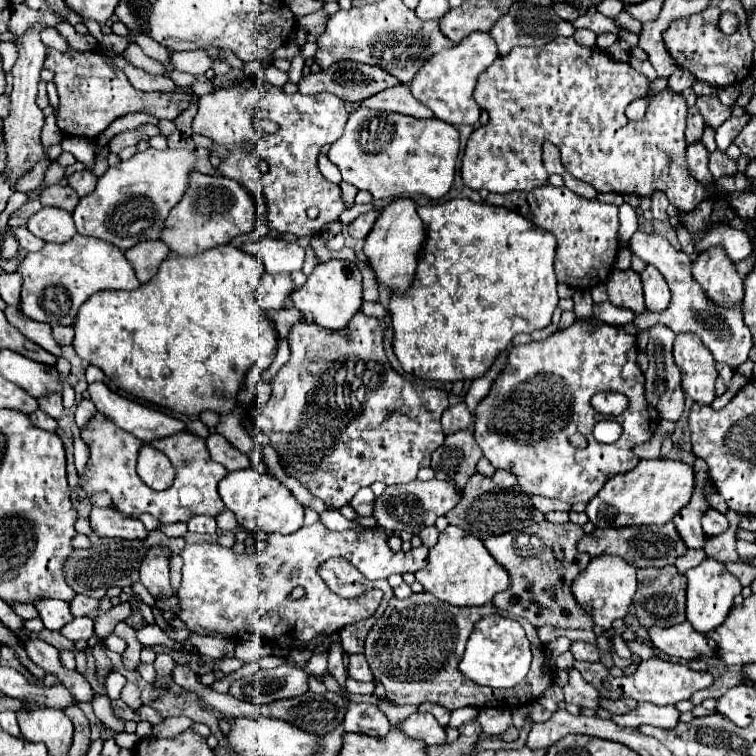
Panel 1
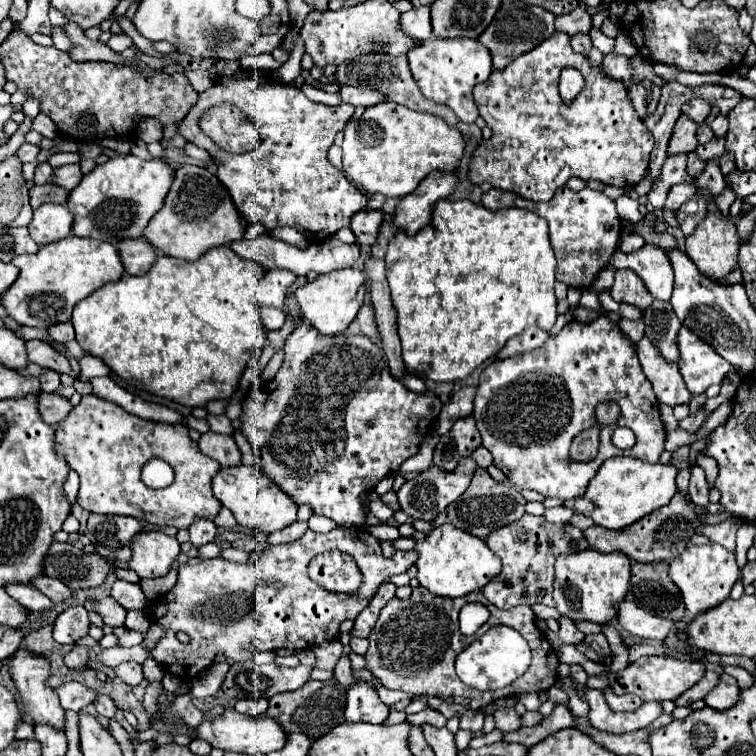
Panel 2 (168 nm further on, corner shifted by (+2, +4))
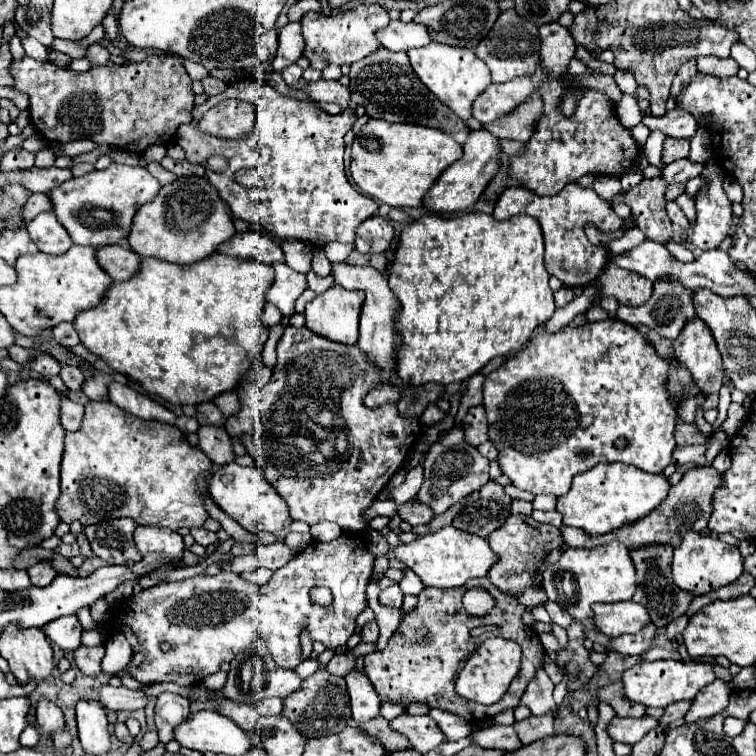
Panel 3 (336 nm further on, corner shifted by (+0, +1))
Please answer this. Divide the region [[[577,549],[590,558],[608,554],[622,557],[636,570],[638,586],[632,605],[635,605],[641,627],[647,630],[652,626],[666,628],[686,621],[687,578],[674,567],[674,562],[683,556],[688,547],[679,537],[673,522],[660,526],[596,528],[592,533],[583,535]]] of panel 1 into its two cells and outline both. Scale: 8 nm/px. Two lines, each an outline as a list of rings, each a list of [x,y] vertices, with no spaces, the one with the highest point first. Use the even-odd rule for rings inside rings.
[[[673,522],[665,525],[638,526],[632,528],[596,528],[592,533],[584,534],[577,544],[579,553],[586,553],[590,558],[600,555],[622,557],[635,570],[642,568],[660,568],[671,565],[688,550],[679,537]]]
[[[674,564],[636,570],[636,577],[638,586],[632,605],[635,605],[636,617],[638,617],[641,627],[645,627],[647,630],[652,626],[666,628],[686,621],[687,578],[679,573]]]

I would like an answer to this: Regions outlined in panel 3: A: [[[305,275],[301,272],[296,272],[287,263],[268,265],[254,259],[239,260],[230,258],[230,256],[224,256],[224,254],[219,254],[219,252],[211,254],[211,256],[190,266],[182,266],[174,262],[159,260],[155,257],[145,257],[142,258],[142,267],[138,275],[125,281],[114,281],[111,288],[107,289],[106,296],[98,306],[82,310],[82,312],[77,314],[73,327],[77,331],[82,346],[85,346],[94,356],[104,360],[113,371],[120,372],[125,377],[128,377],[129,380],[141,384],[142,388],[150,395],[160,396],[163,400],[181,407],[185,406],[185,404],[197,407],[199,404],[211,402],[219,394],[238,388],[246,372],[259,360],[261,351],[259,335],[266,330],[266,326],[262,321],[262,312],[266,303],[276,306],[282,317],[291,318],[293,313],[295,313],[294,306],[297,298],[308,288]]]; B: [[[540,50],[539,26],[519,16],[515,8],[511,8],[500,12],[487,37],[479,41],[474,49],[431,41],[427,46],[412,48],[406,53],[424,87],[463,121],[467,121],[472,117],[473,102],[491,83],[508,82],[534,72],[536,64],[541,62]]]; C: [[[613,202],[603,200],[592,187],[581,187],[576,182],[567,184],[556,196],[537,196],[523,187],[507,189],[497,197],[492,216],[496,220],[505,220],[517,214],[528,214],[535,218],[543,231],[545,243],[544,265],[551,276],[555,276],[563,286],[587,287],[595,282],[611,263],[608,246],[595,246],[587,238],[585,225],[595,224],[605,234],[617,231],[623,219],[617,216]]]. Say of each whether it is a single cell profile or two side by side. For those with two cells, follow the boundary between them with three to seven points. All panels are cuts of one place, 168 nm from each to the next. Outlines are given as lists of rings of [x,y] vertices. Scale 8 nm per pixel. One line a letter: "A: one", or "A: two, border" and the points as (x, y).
A: two, border (272, 265), (273, 281), (265, 292), (266, 302)
B: two, border (474, 49), (474, 53), (487, 66), (492, 82)
C: one

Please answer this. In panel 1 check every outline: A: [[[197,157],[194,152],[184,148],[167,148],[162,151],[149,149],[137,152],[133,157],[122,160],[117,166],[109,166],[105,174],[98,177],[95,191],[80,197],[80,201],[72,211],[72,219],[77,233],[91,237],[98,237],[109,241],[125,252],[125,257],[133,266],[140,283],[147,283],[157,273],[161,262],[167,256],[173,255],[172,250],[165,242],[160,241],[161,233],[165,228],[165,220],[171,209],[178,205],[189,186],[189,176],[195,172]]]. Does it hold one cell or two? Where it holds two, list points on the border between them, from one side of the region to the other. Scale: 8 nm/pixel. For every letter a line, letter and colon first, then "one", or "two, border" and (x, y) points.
A: two, border (159, 240), (142, 240), (124, 251)

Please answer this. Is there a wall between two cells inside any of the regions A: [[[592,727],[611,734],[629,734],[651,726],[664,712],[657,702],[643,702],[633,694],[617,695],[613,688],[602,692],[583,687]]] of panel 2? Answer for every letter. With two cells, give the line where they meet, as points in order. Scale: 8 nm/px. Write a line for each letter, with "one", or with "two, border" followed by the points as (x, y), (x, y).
A: two, border (602, 691), (607, 704), (614, 710), (634, 710), (643, 704)

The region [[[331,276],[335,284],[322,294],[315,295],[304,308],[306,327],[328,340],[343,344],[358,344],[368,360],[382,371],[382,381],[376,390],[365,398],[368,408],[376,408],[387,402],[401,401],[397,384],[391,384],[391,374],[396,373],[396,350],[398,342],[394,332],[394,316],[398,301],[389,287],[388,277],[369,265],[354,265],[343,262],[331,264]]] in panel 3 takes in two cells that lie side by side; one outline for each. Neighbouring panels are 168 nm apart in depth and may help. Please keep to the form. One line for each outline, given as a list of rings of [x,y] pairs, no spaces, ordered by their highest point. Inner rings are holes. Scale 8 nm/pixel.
[[[333,262],[331,264],[331,276],[335,278],[335,282],[346,289],[358,289],[365,292],[365,300],[360,315],[360,331],[358,338],[358,346],[363,349],[368,360],[382,371],[382,381],[376,390],[365,398],[364,404],[368,408],[376,408],[387,402],[401,401],[401,392],[397,384],[391,384],[391,374],[394,378],[396,373],[396,350],[398,342],[396,332],[394,332],[394,316],[398,301],[395,298],[395,293],[389,287],[388,277],[378,272],[376,268],[369,265],[354,265],[343,262]]]
[[[335,283],[322,294],[315,295],[304,308],[306,327],[328,340],[343,344],[358,344],[360,315],[365,300],[365,292],[358,289],[346,289]]]

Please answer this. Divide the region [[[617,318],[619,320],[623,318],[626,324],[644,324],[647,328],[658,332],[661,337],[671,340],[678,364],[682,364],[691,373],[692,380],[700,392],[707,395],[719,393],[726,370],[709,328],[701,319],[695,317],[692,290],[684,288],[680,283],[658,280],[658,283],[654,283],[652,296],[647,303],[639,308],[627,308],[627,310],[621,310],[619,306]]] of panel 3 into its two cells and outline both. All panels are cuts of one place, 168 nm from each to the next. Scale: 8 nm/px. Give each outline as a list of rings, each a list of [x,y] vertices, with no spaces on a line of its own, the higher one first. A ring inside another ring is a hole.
[[[658,280],[654,283],[652,296],[639,308],[617,310],[617,318],[631,325],[644,324],[661,337],[671,341],[678,339],[684,324],[695,318],[692,290],[680,283]]]
[[[698,317],[689,320],[672,343],[678,364],[691,373],[700,392],[707,395],[719,393],[726,370],[706,324]]]

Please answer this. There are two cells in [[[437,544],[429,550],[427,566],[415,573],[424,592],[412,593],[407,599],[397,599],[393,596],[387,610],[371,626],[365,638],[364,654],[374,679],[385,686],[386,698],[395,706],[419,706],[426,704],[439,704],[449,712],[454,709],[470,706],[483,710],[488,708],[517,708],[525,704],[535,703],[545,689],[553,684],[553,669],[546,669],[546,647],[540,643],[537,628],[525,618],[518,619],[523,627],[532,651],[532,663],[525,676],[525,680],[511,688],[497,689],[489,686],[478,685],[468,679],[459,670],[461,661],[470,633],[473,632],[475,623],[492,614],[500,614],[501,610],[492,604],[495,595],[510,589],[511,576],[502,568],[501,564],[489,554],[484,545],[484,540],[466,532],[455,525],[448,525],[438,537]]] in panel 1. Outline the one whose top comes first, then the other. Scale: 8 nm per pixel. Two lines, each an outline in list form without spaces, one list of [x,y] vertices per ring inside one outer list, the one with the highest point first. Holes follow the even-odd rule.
[[[448,525],[438,538],[437,544],[429,550],[427,566],[415,573],[424,592],[448,605],[475,607],[492,603],[495,595],[510,589],[509,572],[489,554],[484,540],[455,525]]]
[[[427,592],[412,593],[410,597],[403,600],[393,596],[388,602],[389,607],[387,607],[387,610],[369,629],[365,638],[364,654],[374,679],[385,686],[386,698],[389,699],[390,704],[395,704],[395,706],[419,706],[428,702],[442,705],[449,712],[467,706],[477,708],[477,710],[488,708],[512,709],[525,704],[532,705],[545,692],[545,689],[553,684],[553,669],[546,669],[545,667],[546,647],[540,643],[537,636],[538,629],[525,618],[518,619],[518,623],[525,630],[527,640],[530,642],[532,663],[529,672],[525,676],[525,680],[515,685],[515,687],[497,689],[478,685],[468,679],[460,672],[459,662],[464,655],[468,638],[470,633],[473,632],[475,623],[485,616],[500,614],[500,609],[494,607],[492,603],[475,607],[448,605],[447,602],[436,600],[435,596]]]

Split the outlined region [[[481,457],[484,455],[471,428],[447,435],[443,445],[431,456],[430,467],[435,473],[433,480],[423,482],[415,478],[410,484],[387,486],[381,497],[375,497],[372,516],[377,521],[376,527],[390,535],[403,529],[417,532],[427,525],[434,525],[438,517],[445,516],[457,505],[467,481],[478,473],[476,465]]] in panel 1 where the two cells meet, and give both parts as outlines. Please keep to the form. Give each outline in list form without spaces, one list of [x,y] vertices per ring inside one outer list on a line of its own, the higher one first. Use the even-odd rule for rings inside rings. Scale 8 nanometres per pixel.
[[[471,428],[462,429],[445,438],[445,442],[432,453],[430,467],[435,478],[447,481],[462,491],[475,473],[477,462],[484,457],[475,442]]]
[[[415,478],[410,484],[387,486],[381,497],[375,497],[372,516],[377,521],[376,527],[389,535],[403,529],[417,532],[427,525],[434,525],[441,515],[445,516],[457,505],[461,495],[462,491],[455,490],[450,482],[436,478],[423,482]]]

